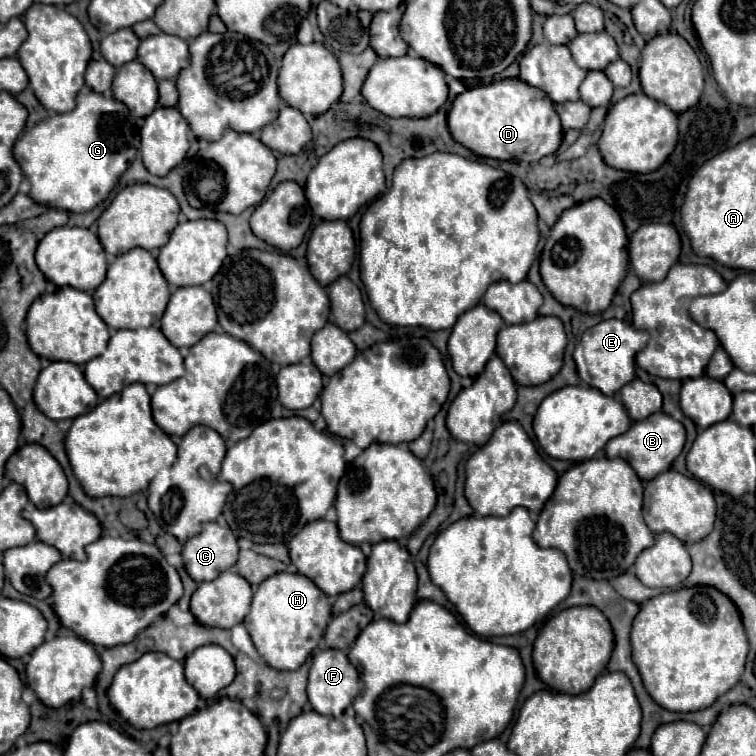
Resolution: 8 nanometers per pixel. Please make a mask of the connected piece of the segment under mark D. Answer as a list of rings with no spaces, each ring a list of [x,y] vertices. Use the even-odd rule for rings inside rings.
[[[507,78],[499,82],[491,82],[487,86],[471,88],[463,94],[459,94],[451,106],[451,112],[447,116],[451,136],[475,152],[477,156],[495,158],[495,160],[513,160],[513,162],[539,162],[543,156],[555,154],[563,140],[563,128],[561,120],[557,120],[557,112],[553,106],[553,100],[539,88],[533,88],[531,84],[525,84],[519,78]]]

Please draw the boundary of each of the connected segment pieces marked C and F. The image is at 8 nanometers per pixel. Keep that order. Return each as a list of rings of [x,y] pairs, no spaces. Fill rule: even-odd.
[[[209,522],[201,534],[189,538],[183,546],[183,562],[195,582],[215,580],[223,570],[237,562],[237,536],[229,526]]]
[[[331,648],[317,650],[313,654],[313,664],[309,670],[309,686],[307,686],[307,696],[313,710],[323,716],[337,718],[343,714],[347,706],[353,704],[357,694],[359,694],[359,674],[355,666],[349,662],[347,654],[341,650],[331,650]]]

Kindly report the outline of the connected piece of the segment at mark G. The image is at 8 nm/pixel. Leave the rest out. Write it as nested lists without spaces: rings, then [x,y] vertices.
[[[89,90],[77,96],[77,108],[73,112],[58,114],[49,111],[49,117],[43,122],[23,132],[13,146],[13,156],[19,162],[23,174],[31,182],[31,198],[35,202],[59,210],[85,212],[95,208],[101,200],[107,198],[107,194],[117,184],[119,176],[129,166],[127,150],[135,144],[135,136],[137,136],[137,128],[131,124],[131,114],[125,108],[125,104]]]

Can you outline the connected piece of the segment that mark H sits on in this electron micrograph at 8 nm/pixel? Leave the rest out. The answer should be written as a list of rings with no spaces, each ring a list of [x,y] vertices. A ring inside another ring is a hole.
[[[279,572],[261,582],[251,604],[251,612],[245,616],[247,628],[261,658],[275,670],[297,670],[309,654],[319,646],[323,632],[331,620],[331,602],[325,592],[313,584],[307,576]]]

